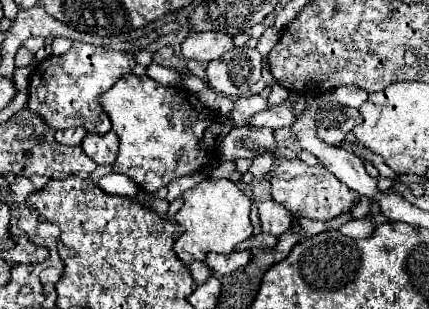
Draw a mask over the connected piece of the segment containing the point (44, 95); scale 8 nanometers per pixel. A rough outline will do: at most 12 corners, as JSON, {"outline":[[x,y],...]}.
{"outline":[[72,43],[40,61],[28,107],[52,129],[112,129],[100,95],[134,55]]}

